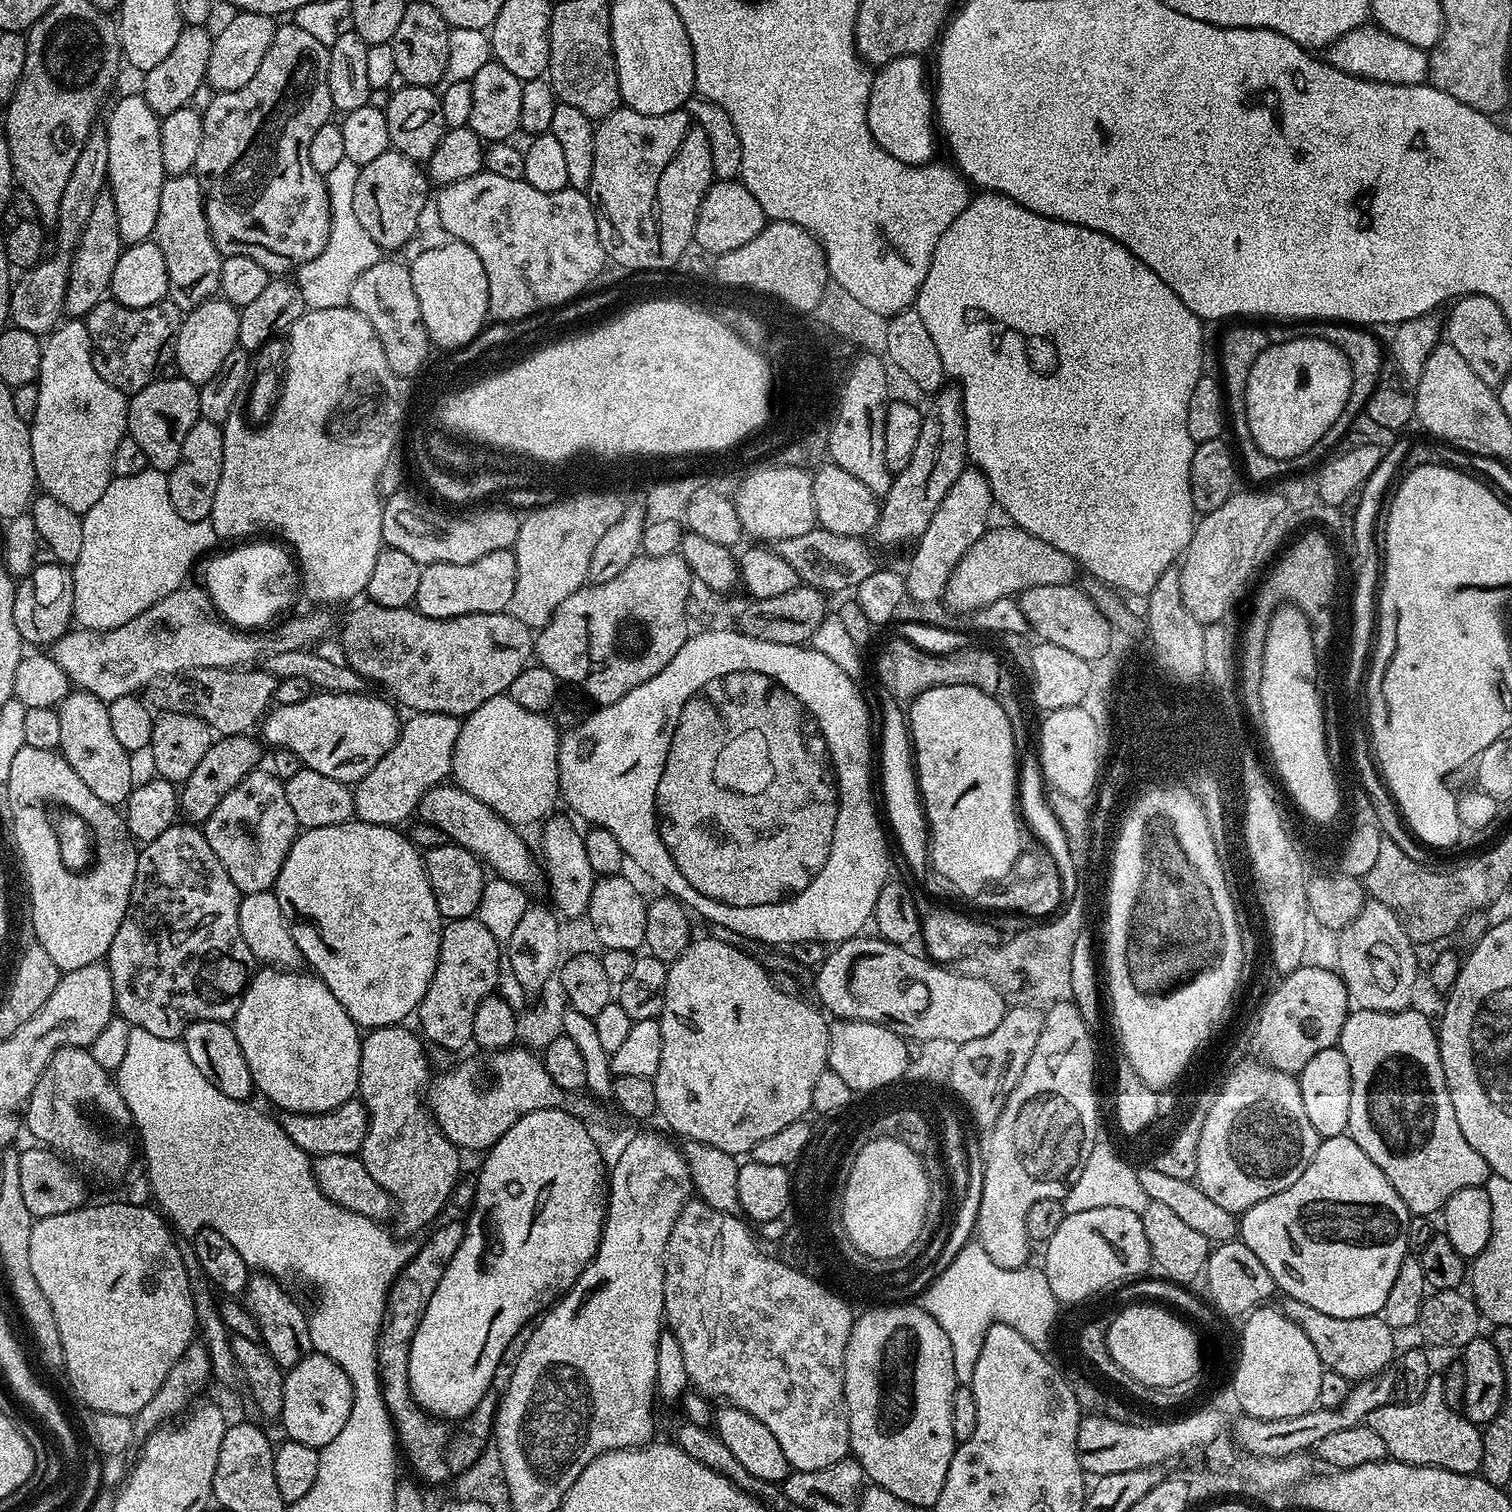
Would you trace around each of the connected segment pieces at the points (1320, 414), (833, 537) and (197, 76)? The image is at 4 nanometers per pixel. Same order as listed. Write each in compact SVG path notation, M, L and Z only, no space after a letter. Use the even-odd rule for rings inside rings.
M1300 337L1281 344L1269 343L1262 354L1250 366L1250 378L1246 378L1244 401L1246 422L1250 422L1250 434L1263 456L1276 459L1295 459L1312 446L1337 421L1350 396L1352 384L1351 362L1346 354L1328 340L1320 337Z
M822 527L811 528L806 534L797 534L795 538L782 538L775 541L774 551L786 562L790 562L797 581L819 592L844 592L854 590L872 572L877 571L876 556L864 545L865 541L859 536L834 534Z
M190 24L184 27L178 34L178 42L174 50L154 66L154 70L143 73L144 89L142 95L144 101L154 110L156 115L163 118L174 114L174 110L187 108L193 103L192 95L201 87L205 87L208 79L208 67L210 66L210 50L214 36L208 29L199 24Z

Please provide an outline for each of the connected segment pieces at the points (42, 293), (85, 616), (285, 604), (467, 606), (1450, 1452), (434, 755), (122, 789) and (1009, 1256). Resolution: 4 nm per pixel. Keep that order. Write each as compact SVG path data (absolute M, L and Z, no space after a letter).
M94 130L88 135L86 146L82 146L82 154L78 154L78 163L74 166L74 174L66 181L66 191L62 193L62 202L58 202L58 214L54 221L56 227L56 253L52 260L45 258L34 268L27 269L24 276L12 286L12 297L8 303L8 315L11 323L22 330L30 330L30 334L44 338L56 329L65 315L66 286L72 265L72 254L82 238L82 230L86 230L86 222L90 222L90 214L94 214L94 202L98 202L98 194L106 190L108 183L108 134L104 130Z
M149 466L142 474L130 474L129 476L118 476L108 481L102 498L98 498L98 502L94 502L94 506L90 506L88 512L82 516L82 550L78 554L78 562L71 565L72 581L74 582L74 606L72 614L75 623L80 628L88 628L92 632L105 632L106 630L114 630L118 626L126 626L126 622L130 622L130 618L138 618L138 614L142 614L142 610L146 610L150 606L154 606L154 602L158 602L162 598L166 598L166 594L170 594L174 590L178 590L185 583L184 580L188 576L188 571L192 568L192 563L199 558L203 552L211 553L212 547L218 543L218 537L211 519L199 520L198 522L186 522L186 518L182 518L174 510L174 502L170 502L170 486L168 485L168 473L160 472L156 468Z
M254 540L231 547L234 548L220 556L213 555L206 566L204 581L205 592L212 600L217 612L233 627L242 630L258 630L276 619L284 610L288 609L296 596L296 588L300 586L300 575L297 561L293 555L279 543L258 542Z
M512 548L494 550L478 562L425 564L420 569L418 594L414 601L417 612L430 618L454 618L466 614L494 614L505 611L514 598L516 554Z
M1433 1374L1426 1386L1426 1394L1422 1398L1399 1402L1381 1402L1369 1407L1366 1423L1374 1434L1379 1434L1382 1442L1386 1442L1388 1456L1394 1460L1401 1460L1414 1466L1430 1466L1431 1468L1445 1468L1458 1474L1471 1476L1479 1473L1482 1462L1482 1432L1475 1424L1471 1424L1459 1411L1456 1412L1448 1405L1448 1396L1444 1393L1444 1380L1440 1374Z
M418 712L409 717L403 721L399 738L382 762L354 785L354 816L364 824L403 825L403 820L410 819L419 809L420 799L452 775L461 717L437 712Z
M83 690L69 691L68 697L58 706L62 722L62 742L58 749L65 762L86 782L86 787L102 802L120 806L133 790L133 757L118 743L110 726L110 710L107 703Z
M1072 1002L1054 1003L1043 1015L1044 1028L1041 1030L1041 1036L1033 1048L1033 1053L1030 1054L1029 1061L1026 1062L1025 1069L1022 1070L1021 1077L1018 1078L1017 1085L1005 1095L1005 1104L1002 1106L1001 1113L998 1114L997 1122L987 1133L988 1153L985 1151L982 1156L984 1185L982 1186L980 1209L976 1211L975 1235L978 1237L978 1243L986 1250L986 1254L990 1254L990 1260L998 1262L1000 1268L1023 1268L1029 1263L1028 1247L1030 1247L1030 1241L1026 1234L1026 1213L1030 1210L1030 1206L1034 1206L1034 1202L1042 1202L1042 1198L1063 1200L1067 1192L1081 1177L1082 1170L1086 1167L1086 1160L1090 1157L1090 1152L1094 1150L1098 1141L1096 1131L1100 1128L1100 1108L1096 1105L1096 1048L1092 1045L1093 1029L1083 1021L1079 1010Z

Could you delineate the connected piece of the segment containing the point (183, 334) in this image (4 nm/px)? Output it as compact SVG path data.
M213 298L202 302L193 312L187 313L178 330L178 342L174 363L177 373L194 385L205 384L214 378L214 373L221 368L222 362L240 343L238 322L240 309L223 298Z

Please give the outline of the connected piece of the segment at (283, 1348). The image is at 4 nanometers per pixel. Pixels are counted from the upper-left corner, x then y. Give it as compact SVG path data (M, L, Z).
M252 1274L248 1277L248 1284L244 1288L242 1303L260 1327L259 1343L272 1355L274 1362L285 1370L298 1366L302 1358L306 1358L313 1351L308 1325L308 1312L300 1309L300 1304L284 1289L285 1285L275 1276Z

